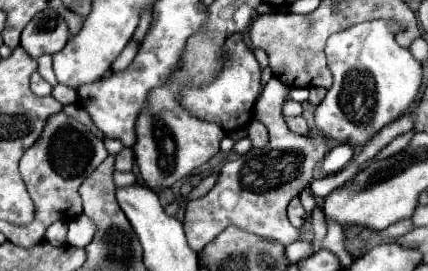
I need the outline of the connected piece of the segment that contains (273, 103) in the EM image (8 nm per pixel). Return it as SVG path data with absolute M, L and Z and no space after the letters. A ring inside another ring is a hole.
M270 78L256 102L256 118L268 128L270 142L260 150L252 148L248 154L226 162L214 188L206 196L188 202L186 238L188 246L194 252L200 252L230 224L244 228L246 232L252 232L256 236L282 242L284 246L300 240L302 230L290 224L286 216L286 206L310 184L316 164L326 156L328 150L324 136L300 136L286 128L280 110L288 90L290 88L282 84L278 78ZM222 188L232 194L222 194Z

